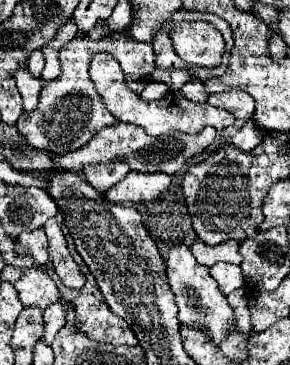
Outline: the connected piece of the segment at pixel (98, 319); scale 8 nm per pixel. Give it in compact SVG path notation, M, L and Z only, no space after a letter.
M82 293L74 299L76 323L74 329L84 333L88 339L104 341L112 345L138 345L138 339L130 325L114 315L106 301L92 293Z

